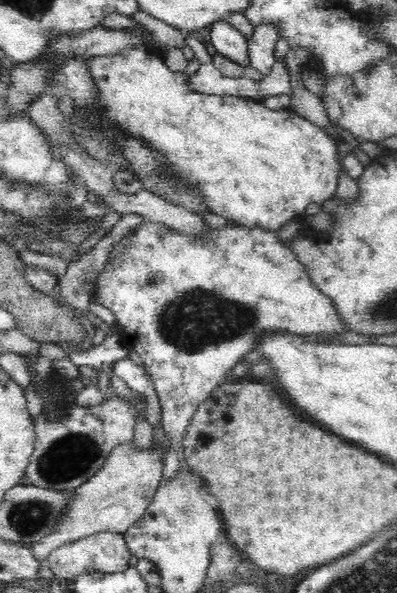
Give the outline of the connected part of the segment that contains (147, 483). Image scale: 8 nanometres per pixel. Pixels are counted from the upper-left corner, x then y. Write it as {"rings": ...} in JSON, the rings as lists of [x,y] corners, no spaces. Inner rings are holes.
{"rings":[[[167,442],[158,444],[155,448],[150,444],[147,450],[139,450],[131,444],[117,447],[107,459],[104,467],[89,481],[79,485],[74,493],[74,501],[69,512],[65,513],[55,529],[47,537],[31,543],[33,555],[40,563],[47,560],[49,554],[62,545],[75,542],[77,539],[101,532],[124,534],[143,513],[152,505],[157,488],[163,478],[163,451]]]}

